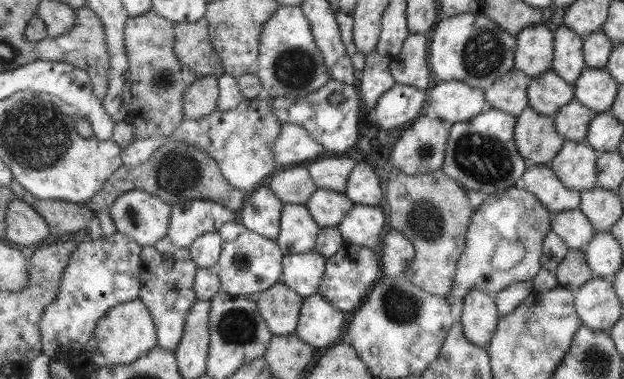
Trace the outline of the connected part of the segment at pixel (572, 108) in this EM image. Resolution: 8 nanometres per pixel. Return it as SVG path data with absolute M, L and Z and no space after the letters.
M573 99L553 115L555 129L564 140L585 143L589 123L596 114Z

